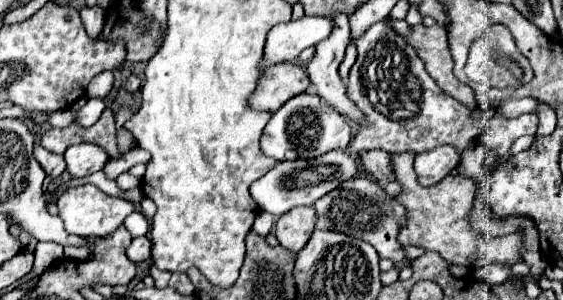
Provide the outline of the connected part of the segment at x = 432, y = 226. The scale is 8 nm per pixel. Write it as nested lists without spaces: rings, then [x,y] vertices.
[[[400,153],[392,155],[394,173],[396,179],[402,183],[402,193],[398,195],[398,201],[406,207],[410,215],[410,225],[400,233],[400,243],[404,247],[416,245],[424,247],[428,251],[440,253],[448,263],[466,265],[466,267],[480,267],[488,263],[502,263],[502,265],[514,265],[522,261],[522,247],[524,247],[524,233],[514,231],[500,237],[486,237],[478,229],[470,225],[470,213],[474,205],[476,195],[476,183],[474,179],[464,175],[448,175],[444,181],[432,187],[422,187],[418,183],[416,171],[414,171],[414,155],[412,153]]]

